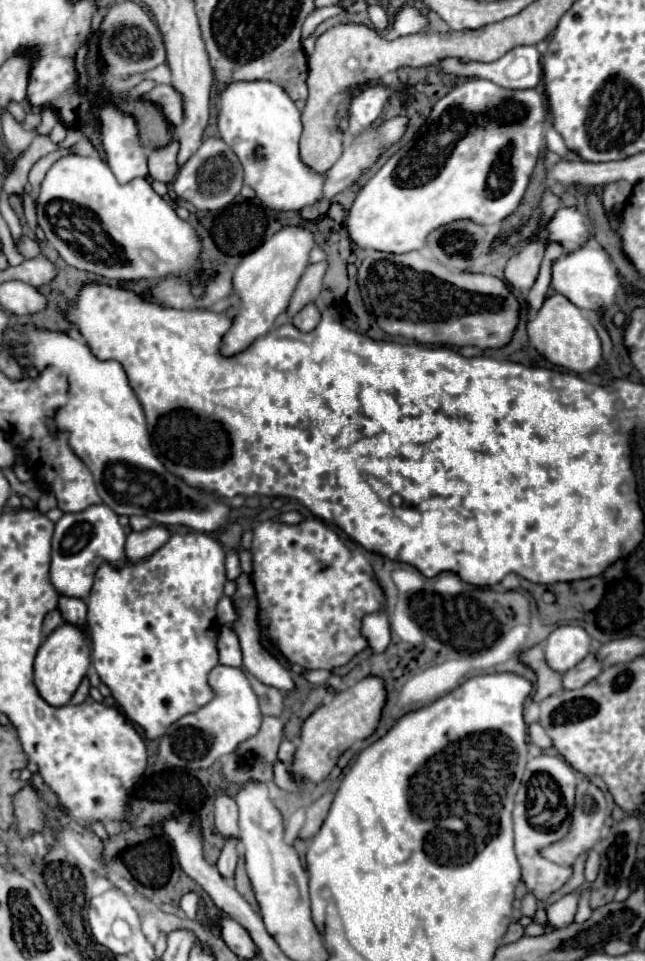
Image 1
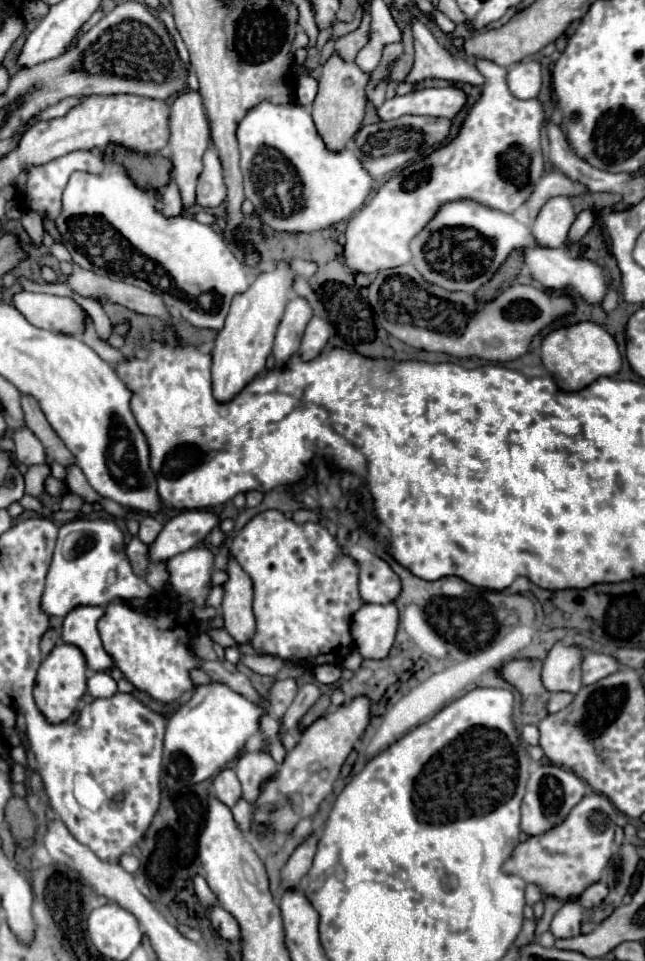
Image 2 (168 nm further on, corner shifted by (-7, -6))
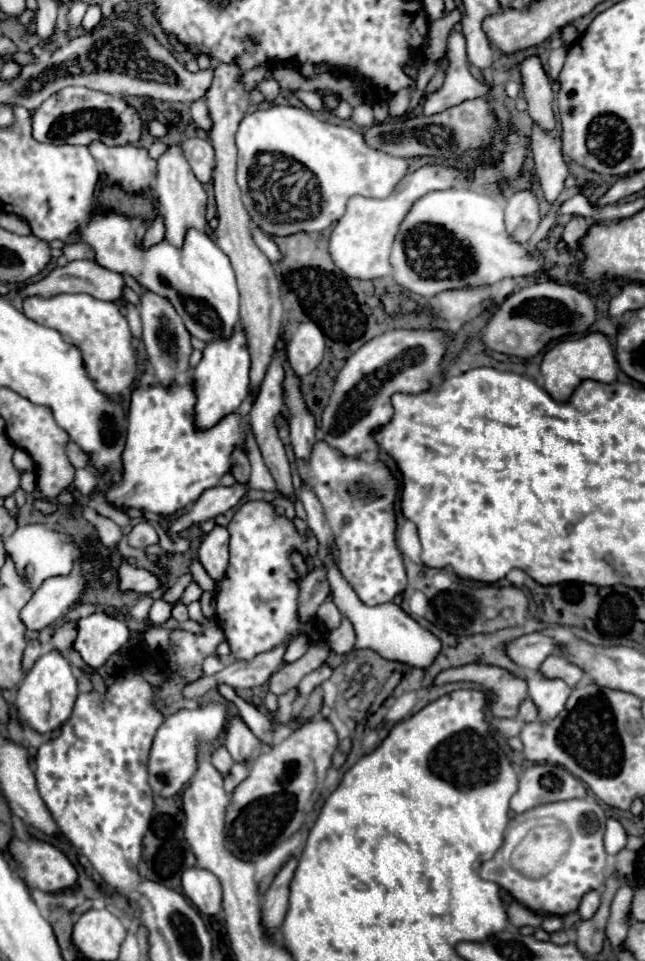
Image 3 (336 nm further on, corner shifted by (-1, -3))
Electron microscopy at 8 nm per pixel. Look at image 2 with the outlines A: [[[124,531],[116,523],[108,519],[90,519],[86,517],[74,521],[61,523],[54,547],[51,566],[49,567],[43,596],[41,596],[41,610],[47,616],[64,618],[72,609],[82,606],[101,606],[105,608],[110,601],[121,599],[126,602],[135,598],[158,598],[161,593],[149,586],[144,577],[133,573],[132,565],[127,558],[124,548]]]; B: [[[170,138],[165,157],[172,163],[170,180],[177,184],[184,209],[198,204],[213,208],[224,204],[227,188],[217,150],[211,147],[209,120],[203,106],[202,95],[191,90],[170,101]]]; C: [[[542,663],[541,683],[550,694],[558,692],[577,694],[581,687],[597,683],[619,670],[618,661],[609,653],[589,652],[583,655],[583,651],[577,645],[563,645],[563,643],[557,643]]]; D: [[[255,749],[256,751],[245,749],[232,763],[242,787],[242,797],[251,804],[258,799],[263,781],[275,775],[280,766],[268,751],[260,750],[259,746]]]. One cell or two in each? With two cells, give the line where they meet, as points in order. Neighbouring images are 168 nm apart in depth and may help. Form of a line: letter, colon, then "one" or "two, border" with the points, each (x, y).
A: one
B: two, border (210, 147), (201, 157), (202, 171), (198, 175), (195, 188), (196, 203)
C: two, border (583, 655), (580, 670), (581, 682), (584, 685)
D: one

